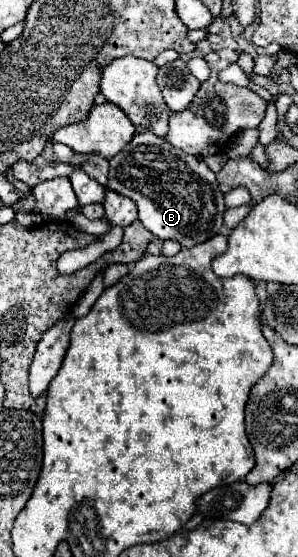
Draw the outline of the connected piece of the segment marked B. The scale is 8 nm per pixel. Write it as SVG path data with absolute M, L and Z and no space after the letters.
M150 131L136 133L134 139L124 147L124 151L120 151L114 159L110 159L108 189L136 203L138 219L152 235L160 239L174 239L182 247L194 247L194 245L204 243L206 239L218 235L224 225L222 217L224 217L226 205L224 205L224 195L220 195L216 175L206 167L202 159L168 145L168 141L152 135Z

